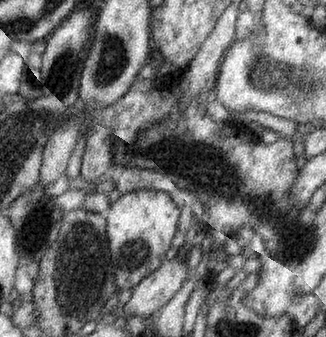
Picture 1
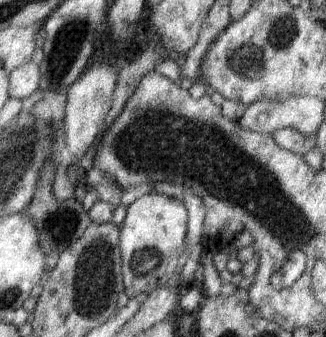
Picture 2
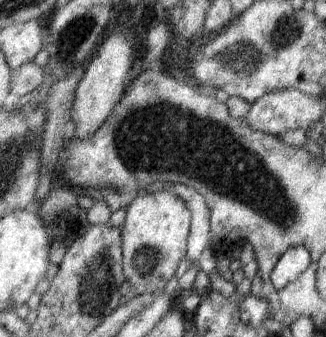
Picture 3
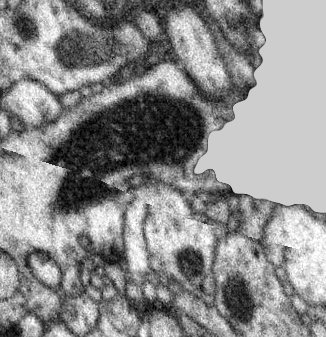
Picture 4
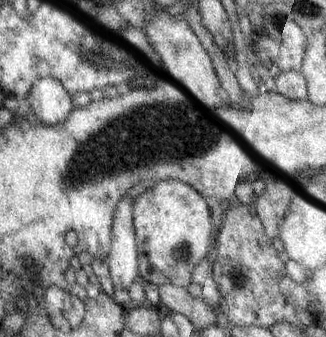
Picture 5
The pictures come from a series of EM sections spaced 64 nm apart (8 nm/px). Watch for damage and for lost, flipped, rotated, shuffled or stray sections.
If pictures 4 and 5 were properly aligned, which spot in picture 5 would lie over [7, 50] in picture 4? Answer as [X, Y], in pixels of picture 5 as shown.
[27, 49]

